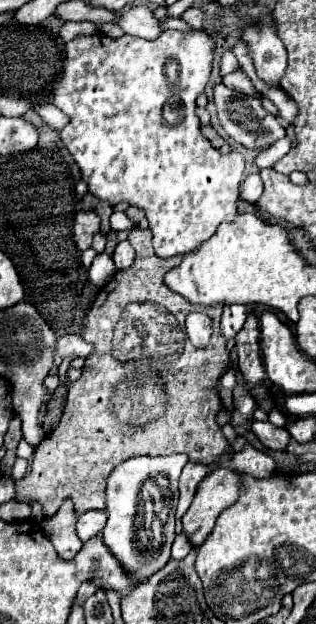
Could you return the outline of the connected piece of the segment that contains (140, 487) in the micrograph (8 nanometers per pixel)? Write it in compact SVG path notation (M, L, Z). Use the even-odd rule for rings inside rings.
M170 454L170 456L156 456L156 458L130 458L122 464L118 464L106 482L106 512L108 522L100 534L104 546L118 558L120 566L130 574L132 582L142 582L162 570L166 562L170 560L170 548L176 538L176 504L178 504L178 478L188 462L188 454Z

